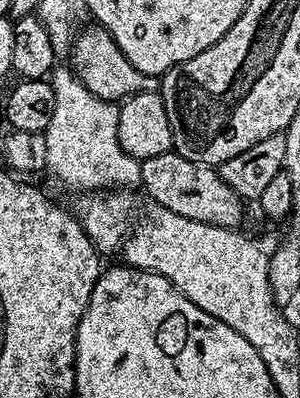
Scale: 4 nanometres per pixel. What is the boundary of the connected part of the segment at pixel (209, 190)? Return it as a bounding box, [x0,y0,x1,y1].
[140,151,246,230]

